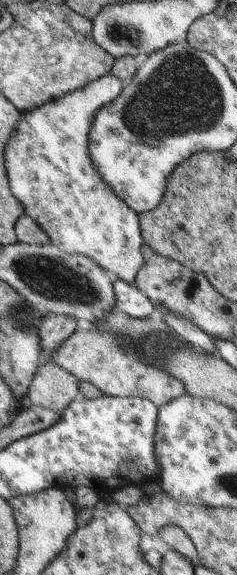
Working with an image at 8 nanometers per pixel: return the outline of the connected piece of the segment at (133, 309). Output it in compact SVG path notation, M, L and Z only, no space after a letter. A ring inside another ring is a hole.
M118 279L114 282L115 308L132 318L150 318L154 314L152 302L134 285Z

